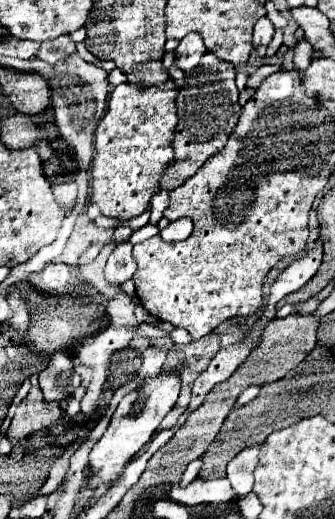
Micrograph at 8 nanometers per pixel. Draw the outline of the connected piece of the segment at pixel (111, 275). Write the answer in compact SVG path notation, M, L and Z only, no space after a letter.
M122 242L110 254L106 264L106 280L120 286L136 272L136 262L132 258L132 242Z

